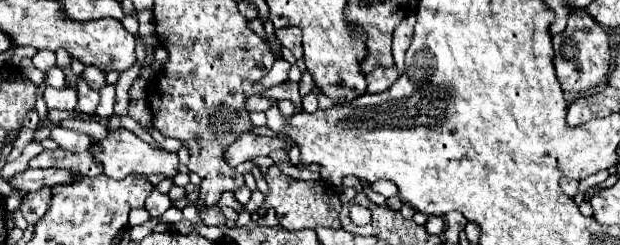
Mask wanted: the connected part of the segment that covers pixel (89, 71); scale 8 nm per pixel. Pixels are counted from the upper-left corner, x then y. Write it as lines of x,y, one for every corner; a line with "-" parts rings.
87,66
87,68
85,68
83,78
87,80
87,84
89,84
93,90
101,90
101,88
107,84
105,72
101,72
99,68
93,68
93,66

